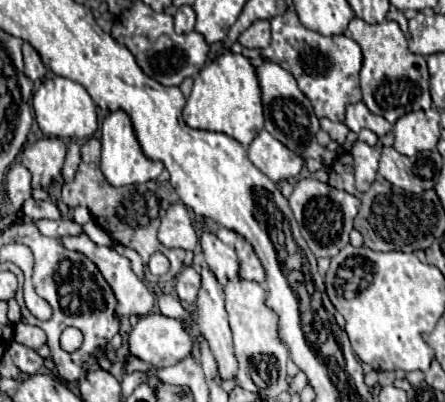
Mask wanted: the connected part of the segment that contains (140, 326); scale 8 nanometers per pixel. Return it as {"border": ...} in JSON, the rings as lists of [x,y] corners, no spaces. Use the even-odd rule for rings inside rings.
{"border":[[[147,314],[133,326],[127,346],[133,356],[155,368],[163,368],[191,356],[193,338],[179,320],[163,314]]]}

